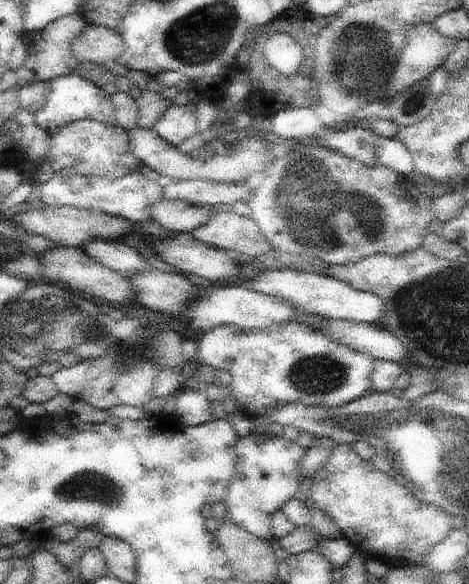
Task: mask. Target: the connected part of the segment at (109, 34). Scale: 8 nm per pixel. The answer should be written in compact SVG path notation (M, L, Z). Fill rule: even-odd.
M86 24L72 42L72 51L79 63L94 63L104 68L107 61L118 62L126 48L119 32L94 24Z

